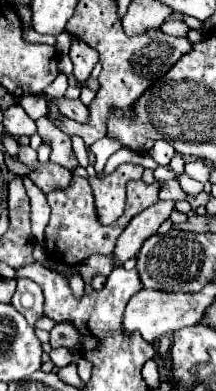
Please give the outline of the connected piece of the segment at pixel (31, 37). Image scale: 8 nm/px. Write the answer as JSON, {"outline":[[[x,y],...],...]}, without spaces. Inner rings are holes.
{"outline":[[[23,24],[22,36],[28,43],[46,43],[51,46],[56,45],[56,38],[49,35],[37,33],[32,27]]]}

